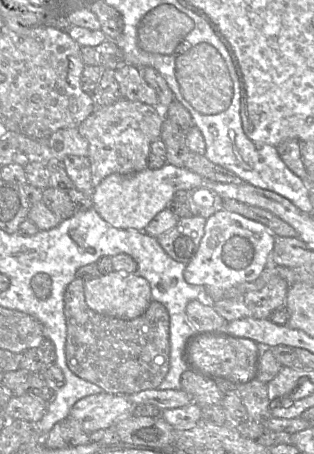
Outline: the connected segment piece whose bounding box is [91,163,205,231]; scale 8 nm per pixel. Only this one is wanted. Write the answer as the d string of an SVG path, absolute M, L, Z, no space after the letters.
M165 163L159 169L146 168L133 174L113 173L105 177L91 194L93 208L115 228L145 231L156 214L167 208L178 190L191 190L204 185L204 178L185 167Z

